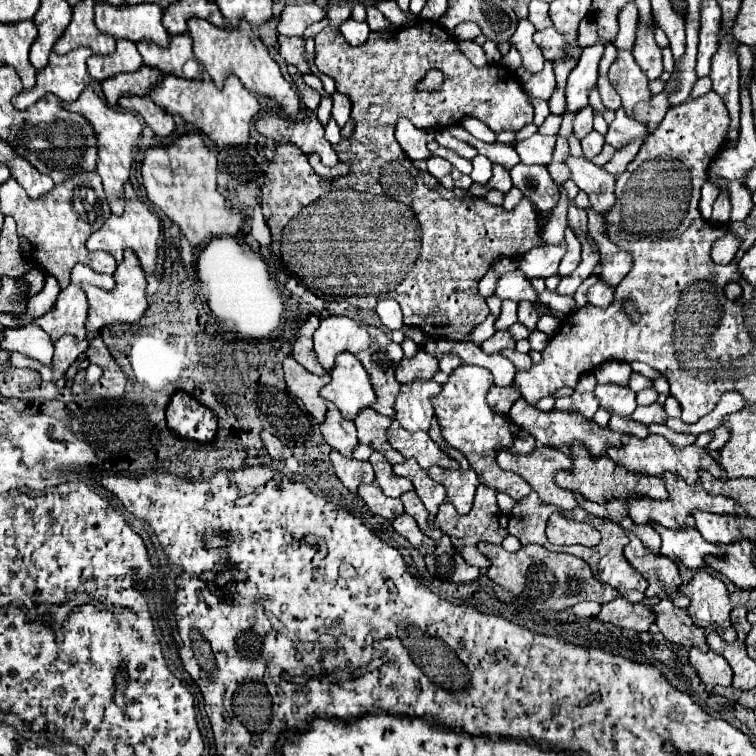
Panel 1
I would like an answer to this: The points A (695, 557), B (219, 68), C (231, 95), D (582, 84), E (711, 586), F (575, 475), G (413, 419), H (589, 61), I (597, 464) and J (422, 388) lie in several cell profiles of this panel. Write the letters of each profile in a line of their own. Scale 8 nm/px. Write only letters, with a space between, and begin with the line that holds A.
A
B
C
D H
E
F I
G J

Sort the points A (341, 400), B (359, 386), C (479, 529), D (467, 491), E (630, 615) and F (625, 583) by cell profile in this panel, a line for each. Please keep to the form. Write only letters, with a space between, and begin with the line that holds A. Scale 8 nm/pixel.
A B
C
D
E
F

